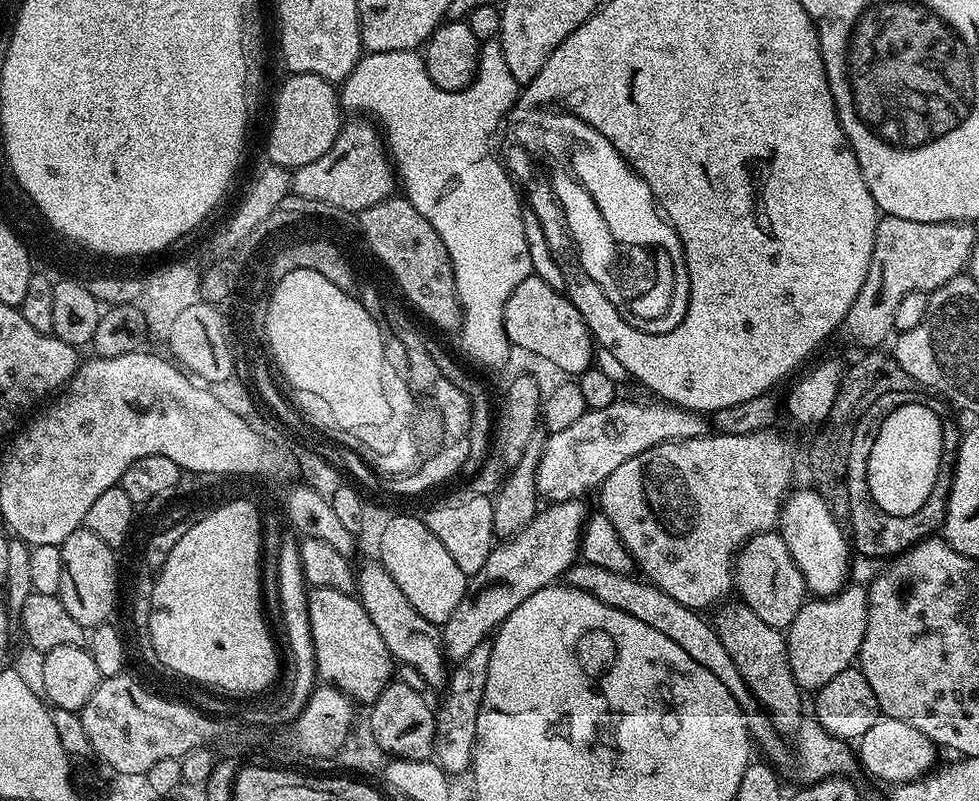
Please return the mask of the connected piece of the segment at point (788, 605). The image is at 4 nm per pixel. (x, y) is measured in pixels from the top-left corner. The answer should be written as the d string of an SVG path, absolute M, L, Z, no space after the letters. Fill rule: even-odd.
M776 530L759 532L757 536L750 537L741 546L734 561L734 588L737 593L740 591L739 599L746 606L750 606L750 610L754 610L754 614L758 614L758 618L762 618L762 622L766 622L766 626L774 626L781 630L788 629L790 622L794 622L794 614L798 614L798 610L806 603L806 589L802 574L790 554L786 542Z

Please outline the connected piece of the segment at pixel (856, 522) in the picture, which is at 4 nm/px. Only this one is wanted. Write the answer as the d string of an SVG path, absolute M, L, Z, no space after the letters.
M880 394L866 408L865 413L858 418L858 423L851 431L849 449L846 458L846 490L850 503L850 514L848 515L848 530L853 549L856 549L864 556L870 558L886 558L885 560L895 558L903 552L907 552L920 541L929 539L935 535L942 527L945 518L945 512L948 508L940 508L940 475L935 478L935 484L926 502L908 515L887 514L873 500L869 488L869 458L874 441L878 438L878 432L882 428L886 417L896 410L897 406L884 404L886 394Z

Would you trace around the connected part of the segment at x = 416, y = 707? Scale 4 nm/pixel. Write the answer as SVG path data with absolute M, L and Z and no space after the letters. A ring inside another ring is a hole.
M393 682L372 703L369 711L372 713L366 717L366 723L384 754L402 760L426 760L432 756L436 714L433 705L428 705L426 696L423 691Z

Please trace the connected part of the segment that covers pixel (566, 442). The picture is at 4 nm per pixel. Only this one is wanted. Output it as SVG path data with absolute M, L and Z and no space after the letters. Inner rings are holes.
M617 398L610 406L601 410L589 409L567 429L551 433L544 442L542 458L539 460L536 475L537 493L547 501L560 503L566 500L581 499L586 492L597 489L604 480L631 457L642 454L643 450L652 449L656 445L668 441L682 441L686 438L700 437L707 433L708 424L701 413L658 400L636 402Z

